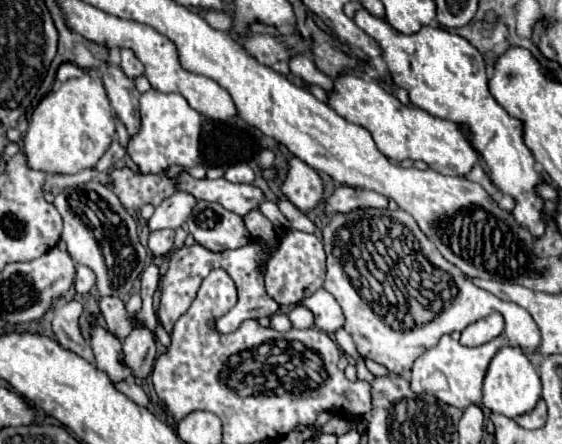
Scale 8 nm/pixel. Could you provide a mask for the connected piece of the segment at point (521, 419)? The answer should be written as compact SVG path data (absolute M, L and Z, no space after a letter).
M538 400L534 410L526 412L526 414L514 418L514 420L522 428L542 428L544 422L546 422L546 404L544 404L544 400Z

